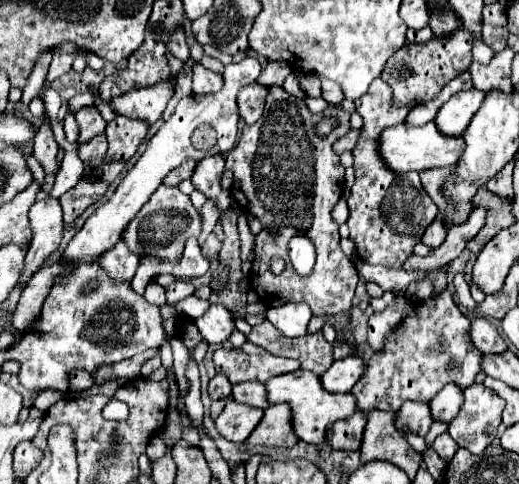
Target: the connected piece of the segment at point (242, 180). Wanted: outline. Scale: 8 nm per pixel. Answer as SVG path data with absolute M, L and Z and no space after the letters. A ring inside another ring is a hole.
M273 85L269 89L267 95L267 103L265 103L265 111L261 115L261 119L253 125L245 125L239 137L239 143L229 151L227 155L227 169L233 171L235 181L231 187L231 195L235 199L235 203L249 215L257 217L263 223L261 233L255 237L255 261L251 267L251 287L253 291L261 297L261 303L265 307L279 307L285 305L289 301L305 301L313 315L335 315L341 311L351 311L351 299L357 287L357 279L359 273L353 267L353 263L343 255L341 247L339 247L339 225L333 221L331 217L331 209L335 207L335 203L341 199L343 195L343 187L345 187L345 169L339 163L339 157L333 155L333 143L339 135L345 135L349 131L349 113L343 111L335 111L329 109L325 113L311 113L305 99L297 97L293 93L287 93L283 87ZM323 117L335 117L337 125L333 127L333 131L327 137L319 137L317 135L317 125ZM291 235L309 235L315 241L317 247L317 263L311 275L301 277L295 273L295 269L291 267L291 261L287 259L287 241L291 239ZM275 257L281 257L285 261L285 271L275 275L273 271L269 271L271 261Z

